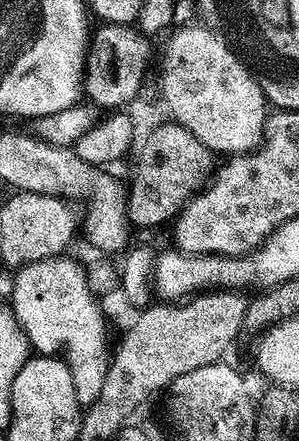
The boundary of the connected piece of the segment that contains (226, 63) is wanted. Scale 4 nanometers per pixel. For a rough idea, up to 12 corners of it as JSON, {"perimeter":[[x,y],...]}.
{"perimeter":[[183,26],[163,106],[224,157],[264,141],[266,100],[230,50]]}

